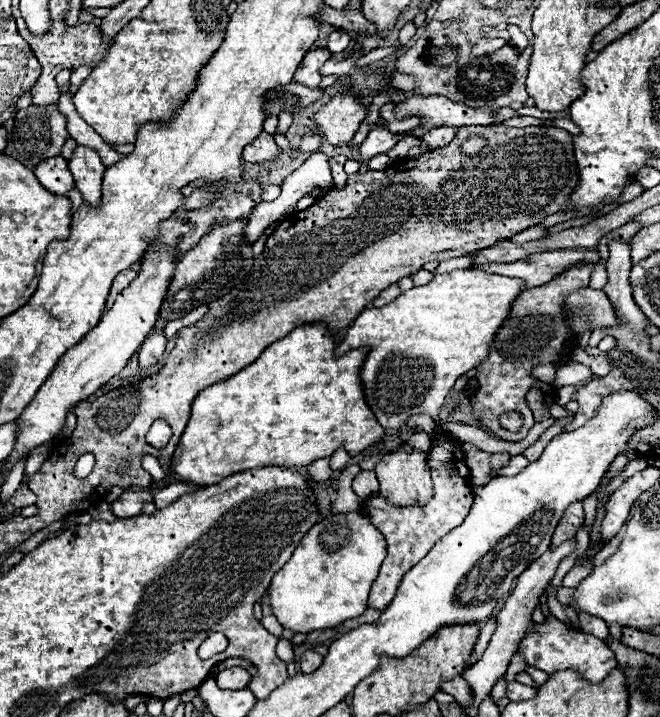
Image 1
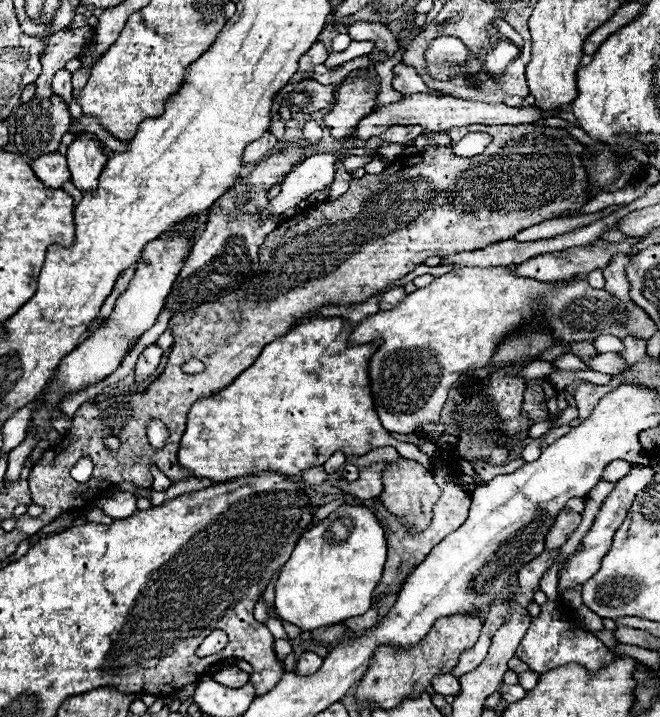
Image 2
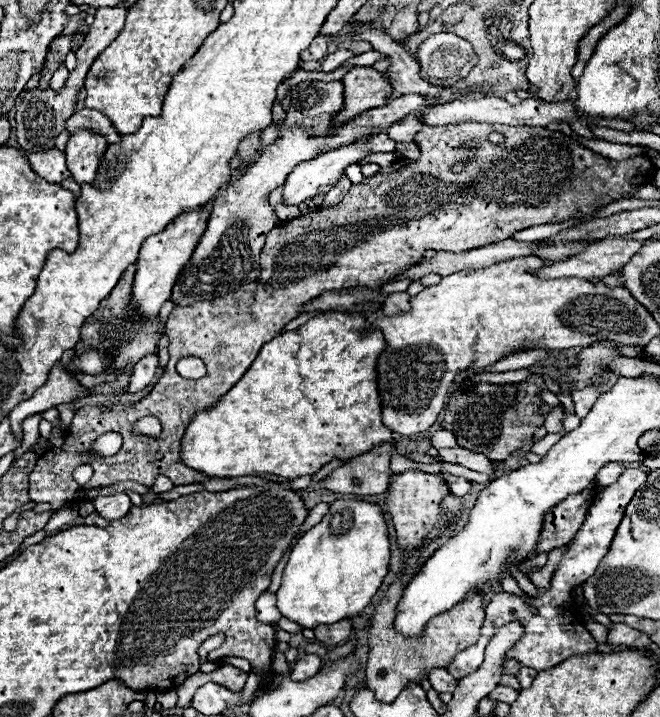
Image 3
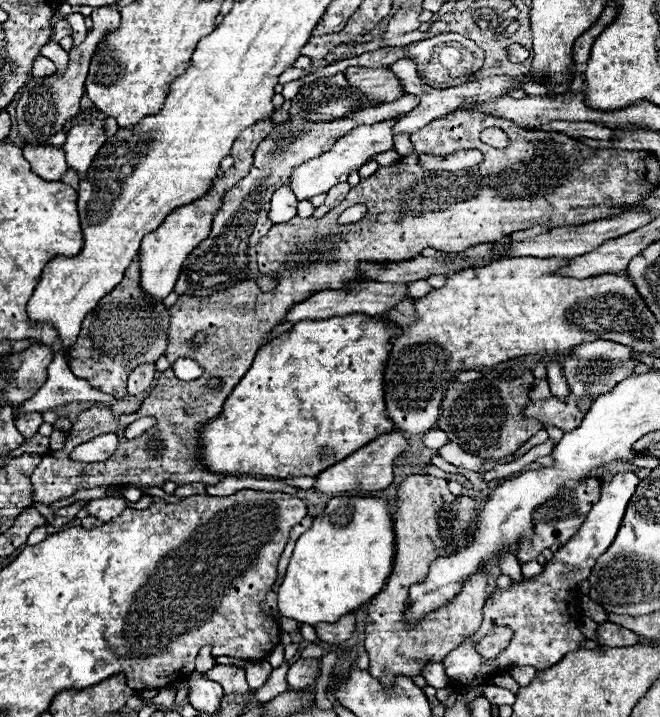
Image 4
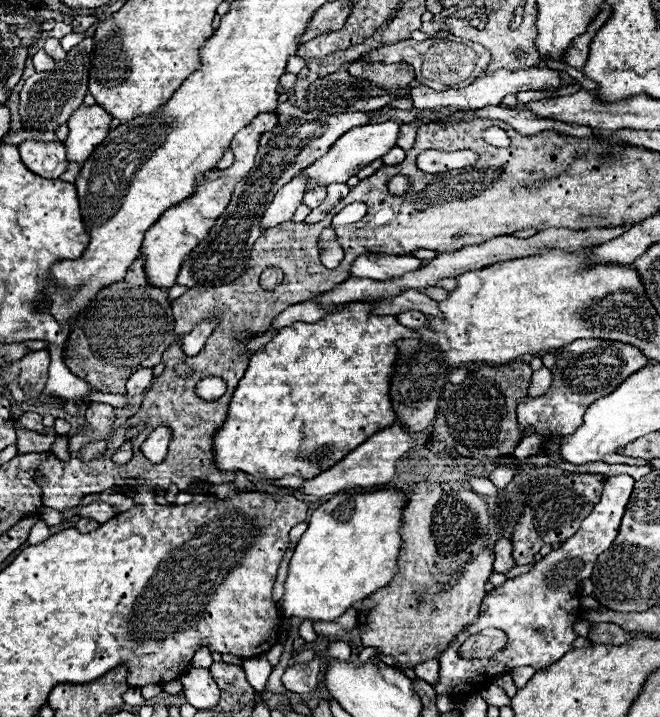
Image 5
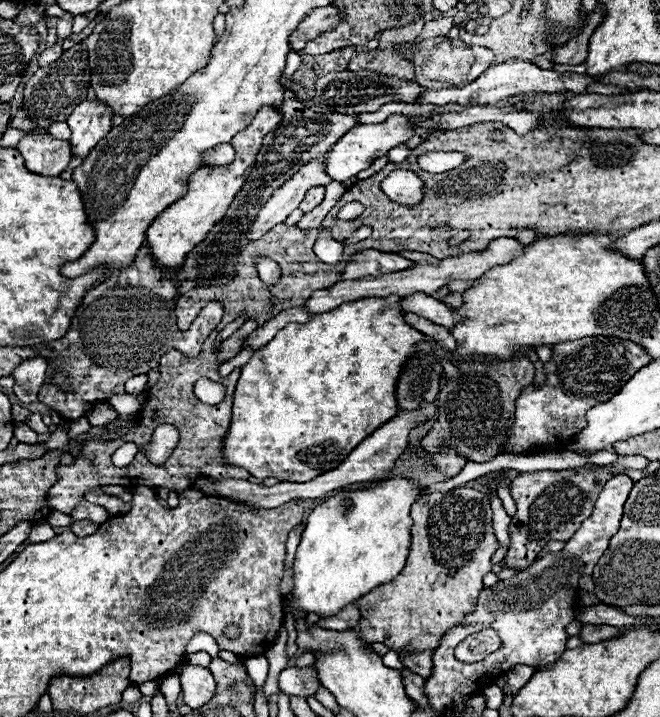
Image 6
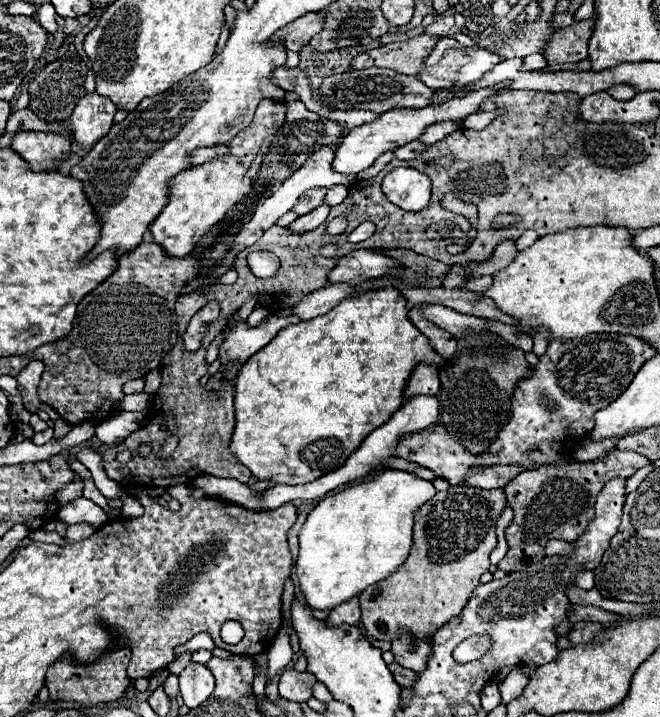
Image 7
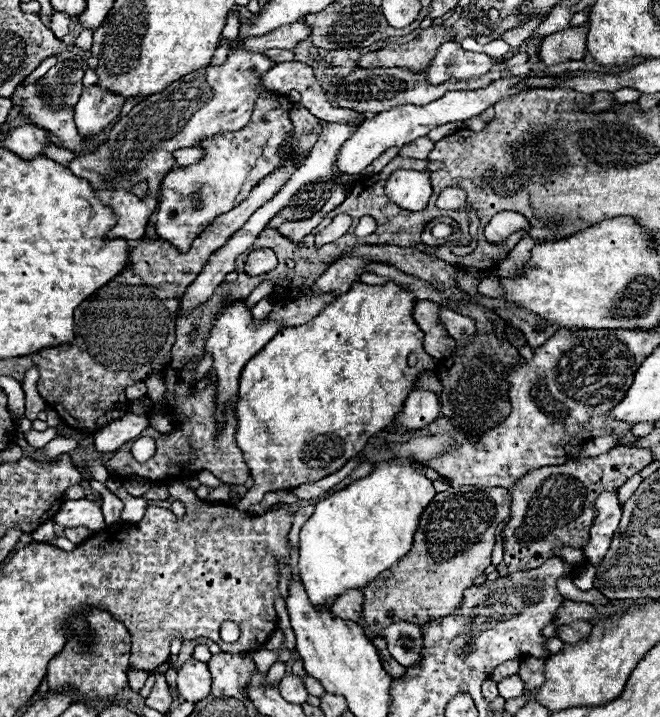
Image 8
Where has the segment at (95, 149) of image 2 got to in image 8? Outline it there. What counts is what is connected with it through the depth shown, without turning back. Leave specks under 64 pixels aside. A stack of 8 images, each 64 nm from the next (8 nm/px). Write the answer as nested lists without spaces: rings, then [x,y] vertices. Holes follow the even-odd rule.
[[[98,84],[86,86],[78,104],[74,106],[74,122],[82,136],[92,138],[120,114],[122,104],[124,100],[116,92],[100,88]]]

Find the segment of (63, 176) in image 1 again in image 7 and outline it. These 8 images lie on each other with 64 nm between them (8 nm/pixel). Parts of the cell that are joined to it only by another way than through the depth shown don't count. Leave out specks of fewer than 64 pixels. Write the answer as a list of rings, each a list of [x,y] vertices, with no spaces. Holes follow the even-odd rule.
[[[20,130],[14,134],[10,148],[32,164],[32,170],[46,172],[58,168],[62,156],[72,150],[72,142],[52,132]]]

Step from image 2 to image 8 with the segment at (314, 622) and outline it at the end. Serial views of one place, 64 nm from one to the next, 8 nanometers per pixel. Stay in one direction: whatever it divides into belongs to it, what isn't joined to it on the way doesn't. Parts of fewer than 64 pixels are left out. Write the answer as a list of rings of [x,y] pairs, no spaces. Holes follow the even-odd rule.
[[[450,434],[416,436],[402,444],[390,444],[390,448],[394,450],[394,458],[386,462],[376,462],[366,478],[354,480],[344,490],[338,490],[336,494],[328,496],[326,500],[314,506],[312,518],[304,524],[300,532],[300,560],[298,560],[300,580],[312,604],[328,604],[330,598],[338,598],[346,590],[364,588],[368,580],[376,578],[380,572],[396,564],[396,560],[400,560],[412,548],[412,536],[418,528],[420,514],[436,494],[432,480],[426,478],[426,474],[422,474],[418,468],[428,468],[430,460],[442,456],[454,444],[456,438]]]

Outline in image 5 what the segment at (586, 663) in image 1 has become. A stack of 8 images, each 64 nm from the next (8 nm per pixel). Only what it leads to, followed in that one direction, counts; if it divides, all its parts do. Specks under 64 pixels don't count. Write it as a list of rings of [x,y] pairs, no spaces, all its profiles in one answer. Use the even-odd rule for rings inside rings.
[[[626,474],[606,478],[600,502],[594,506],[590,516],[582,522],[580,530],[572,538],[562,542],[562,546],[556,552],[552,550],[540,562],[536,562],[530,572],[506,580],[502,586],[496,586],[484,596],[476,622],[464,628],[460,636],[456,636],[454,642],[438,658],[440,674],[438,674],[438,680],[432,684],[432,688],[436,690],[436,696],[444,694],[460,700],[466,694],[484,688],[490,676],[506,674],[514,666],[532,666],[536,670],[546,668],[556,660],[560,660],[562,654],[572,648],[572,642],[576,638],[576,634],[572,632],[572,624],[580,620],[580,614],[578,614],[580,598],[576,598],[578,584],[580,580],[590,578],[598,556],[604,550],[608,550],[608,546],[614,542],[632,488],[634,488],[634,480]],[[484,628],[504,630],[506,646],[494,656],[484,660],[460,658],[458,656],[460,644],[470,634],[482,632]]]

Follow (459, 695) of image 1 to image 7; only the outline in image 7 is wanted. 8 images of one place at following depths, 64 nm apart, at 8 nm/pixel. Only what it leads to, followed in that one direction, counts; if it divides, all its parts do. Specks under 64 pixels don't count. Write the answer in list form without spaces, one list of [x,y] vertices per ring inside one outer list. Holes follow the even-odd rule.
[[[400,632],[400,636],[392,642],[392,654],[396,662],[414,672],[420,672],[426,668],[428,652],[430,652],[428,644],[408,632]]]

